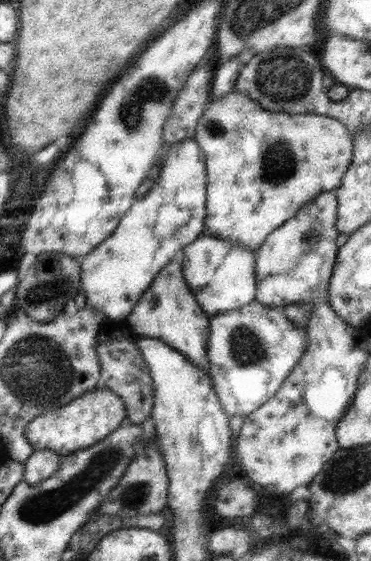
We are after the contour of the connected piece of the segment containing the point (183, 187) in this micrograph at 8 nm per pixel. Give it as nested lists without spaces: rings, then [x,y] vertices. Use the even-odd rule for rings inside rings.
[[[194,138],[168,147],[166,160],[161,165],[159,176],[155,182],[151,183],[150,190],[143,198],[134,200],[133,205],[123,214],[123,217],[120,217],[118,226],[109,238],[83,256],[80,280],[82,291],[87,297],[88,307],[105,314],[108,320],[113,320],[115,323],[125,322],[126,317],[141,299],[143,292],[153,283],[157,274],[176,256],[180,256],[181,250],[186,245],[204,233],[207,176],[205,154]],[[169,207],[175,207],[175,225],[179,225],[179,229],[171,237],[159,239],[155,235],[155,223],[159,217],[159,209],[163,213],[163,211],[169,211]]]

